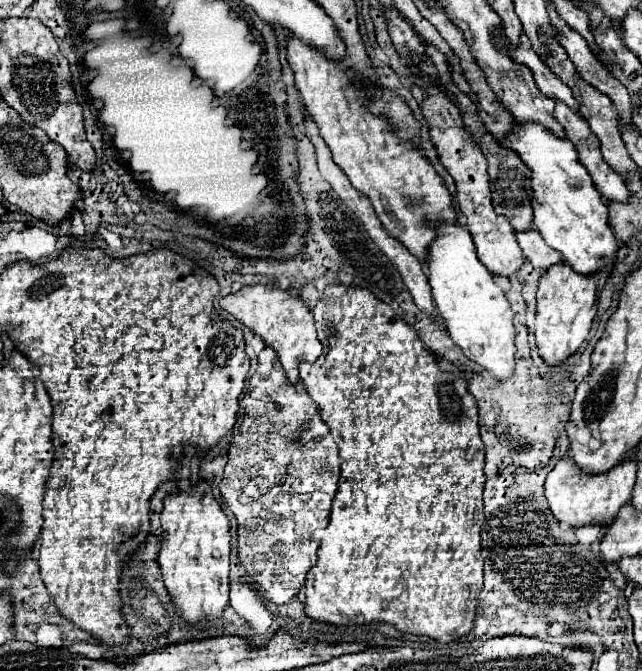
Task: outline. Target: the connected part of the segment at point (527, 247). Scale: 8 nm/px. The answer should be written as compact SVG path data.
M536 230L520 232L520 234L516 234L516 238L518 238L518 244L520 244L524 256L532 262L532 266L538 272L544 274L550 266L562 264L562 256L554 248L550 248Z

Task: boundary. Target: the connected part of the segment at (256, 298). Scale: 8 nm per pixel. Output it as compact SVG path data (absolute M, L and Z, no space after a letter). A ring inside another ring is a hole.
M244 286L234 294L228 294L220 298L220 306L232 314L238 322L242 322L246 328L250 328L252 334L260 336L266 346L270 346L278 360L284 366L284 372L288 380L294 384L300 380L298 376L298 366L300 362L310 362L314 364L318 356L322 354L322 344L316 338L316 328L314 328L314 318L310 310L304 306L300 298L290 296L288 290L274 288L274 286Z

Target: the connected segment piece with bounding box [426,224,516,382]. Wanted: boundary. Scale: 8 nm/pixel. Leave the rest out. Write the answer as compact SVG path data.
M462 224L438 228L438 238L430 246L426 276L432 286L434 304L452 340L470 360L484 366L496 380L506 382L516 368L514 312L504 292L494 284L494 276L476 258L472 236Z

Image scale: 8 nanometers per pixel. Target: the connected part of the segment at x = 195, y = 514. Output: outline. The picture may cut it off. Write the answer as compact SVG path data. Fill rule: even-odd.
M204 482L190 492L166 496L162 522L162 548L158 564L164 586L170 594L176 614L190 626L200 626L210 616L222 616L228 606L228 566L230 566L230 522Z

